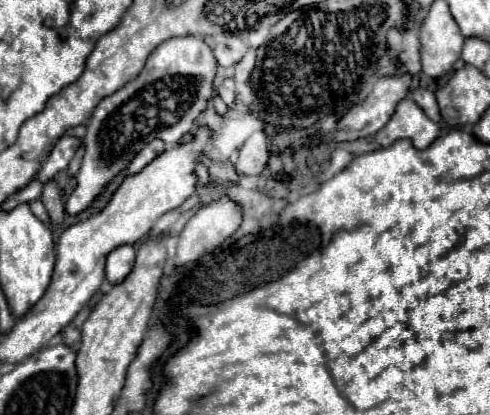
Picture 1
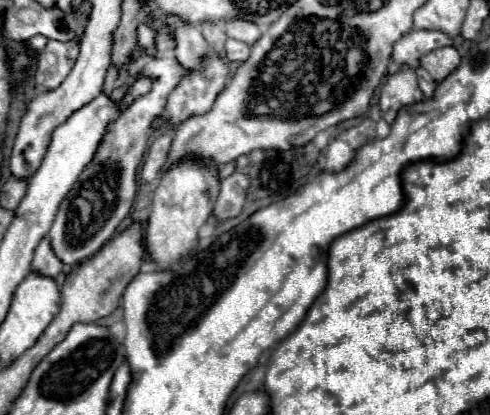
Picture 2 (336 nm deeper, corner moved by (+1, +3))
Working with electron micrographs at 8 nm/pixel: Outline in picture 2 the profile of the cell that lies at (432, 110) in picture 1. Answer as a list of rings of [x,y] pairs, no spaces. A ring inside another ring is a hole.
[[[417,68],[417,76],[419,76],[419,88],[423,90],[425,98],[431,98],[431,96],[433,96],[433,90],[435,90],[435,86],[437,86],[437,82],[433,82],[433,78],[429,76],[429,72],[423,70],[423,68]]]

